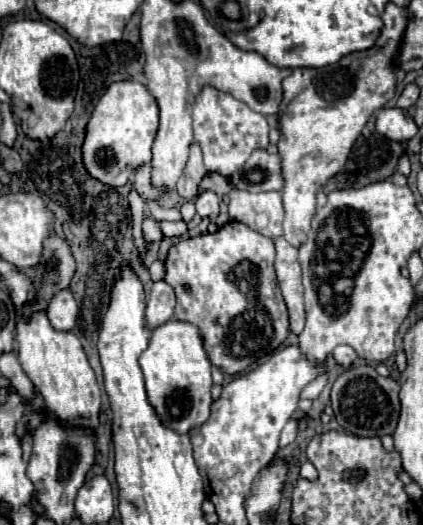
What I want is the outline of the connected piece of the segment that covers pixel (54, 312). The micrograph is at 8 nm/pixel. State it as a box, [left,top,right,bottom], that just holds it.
[47,289,79,331]

